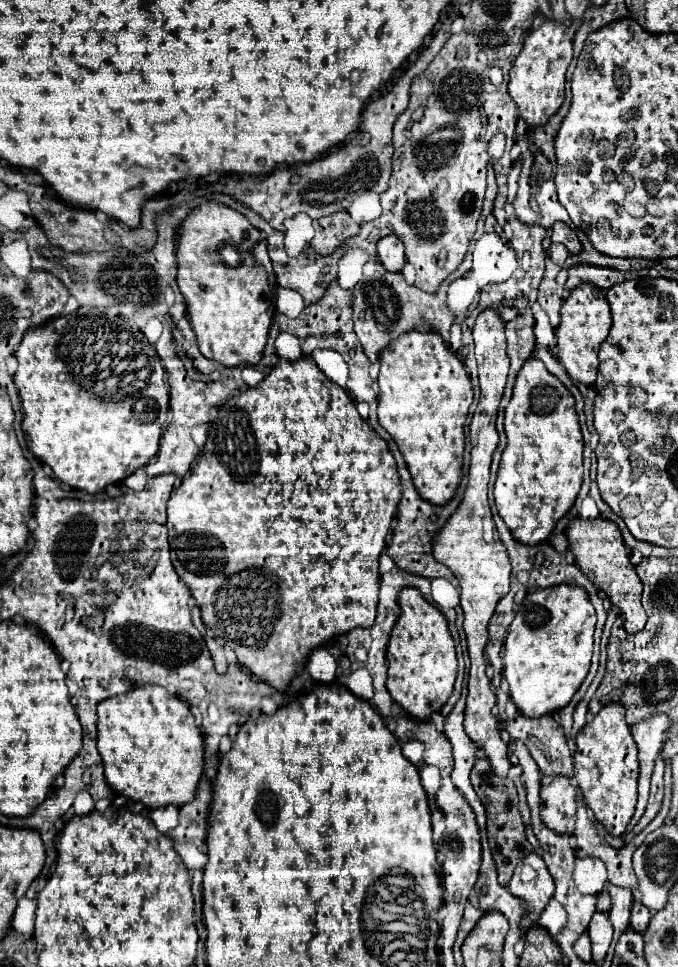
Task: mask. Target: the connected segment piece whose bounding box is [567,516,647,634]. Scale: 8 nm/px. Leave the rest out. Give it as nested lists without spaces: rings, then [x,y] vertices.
[[[577,516],[569,522],[567,540],[569,540],[569,548],[575,554],[575,562],[581,568],[581,572],[585,572],[585,576],[589,576],[589,580],[593,580],[593,584],[609,596],[611,604],[619,606],[621,614],[625,616],[625,630],[629,634],[637,634],[639,630],[643,630],[643,626],[647,622],[647,614],[641,606],[643,584],[635,572],[635,566],[631,564],[629,548],[625,546],[617,524],[603,516],[599,516],[595,520]]]

